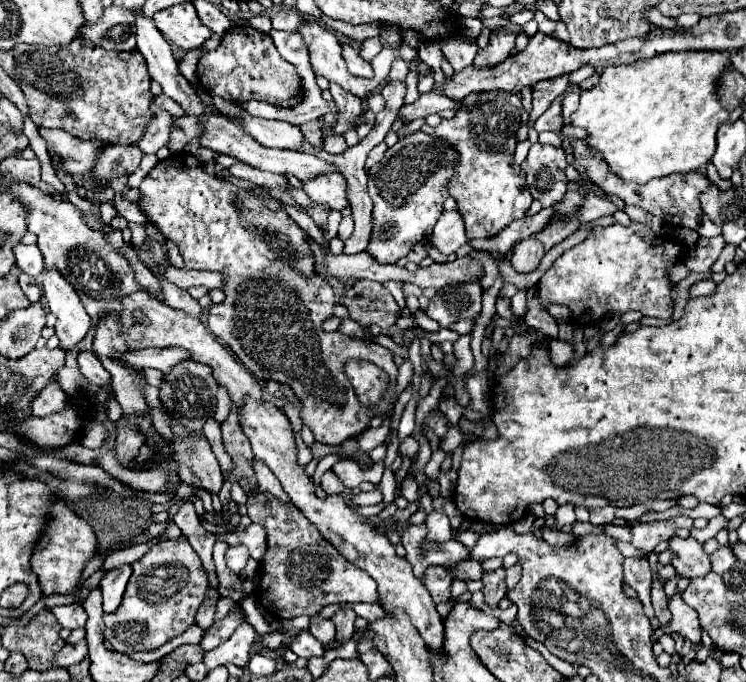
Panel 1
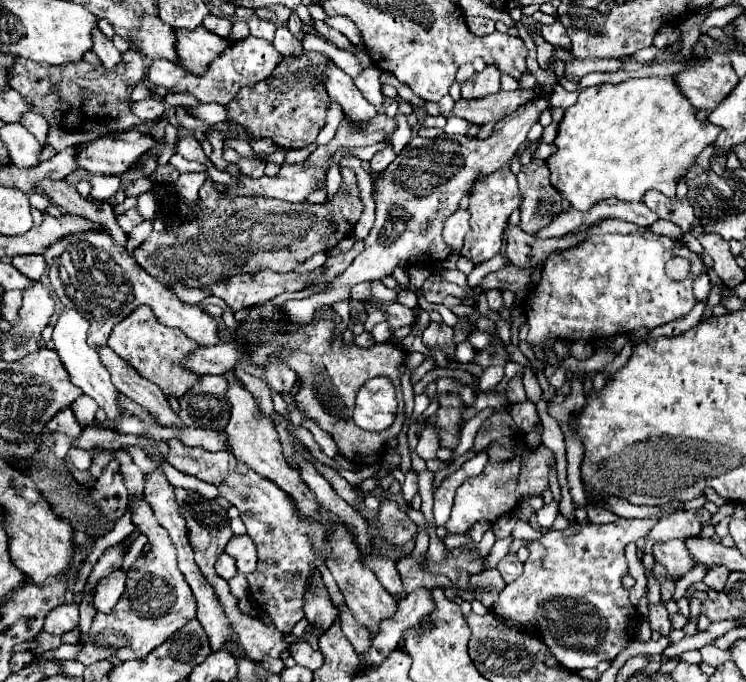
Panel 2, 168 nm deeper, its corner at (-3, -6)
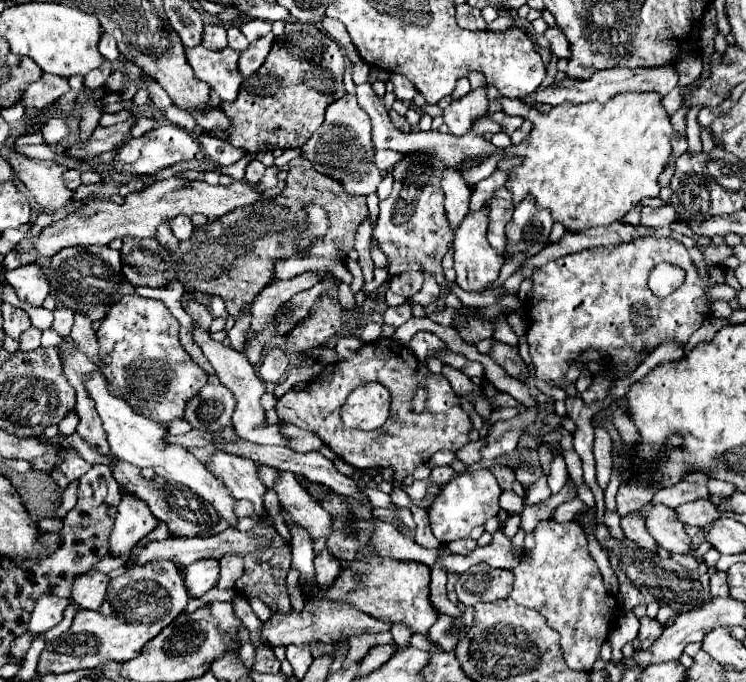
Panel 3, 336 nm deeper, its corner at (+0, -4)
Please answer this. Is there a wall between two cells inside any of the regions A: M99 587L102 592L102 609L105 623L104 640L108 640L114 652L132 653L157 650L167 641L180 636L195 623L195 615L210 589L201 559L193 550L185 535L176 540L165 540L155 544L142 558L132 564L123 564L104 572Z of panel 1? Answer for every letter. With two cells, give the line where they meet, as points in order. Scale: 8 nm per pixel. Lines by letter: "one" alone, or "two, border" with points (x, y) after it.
A: two, border (130, 564), (131, 573), (126, 582), (120, 603), (114, 610), (104, 613)

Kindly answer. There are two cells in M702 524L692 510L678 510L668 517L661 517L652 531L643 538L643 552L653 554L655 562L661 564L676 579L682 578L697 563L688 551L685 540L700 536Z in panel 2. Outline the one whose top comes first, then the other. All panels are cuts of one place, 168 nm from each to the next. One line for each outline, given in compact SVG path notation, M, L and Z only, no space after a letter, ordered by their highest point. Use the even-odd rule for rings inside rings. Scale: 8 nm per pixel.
M678 510L668 517L661 517L653 525L652 531L643 538L643 552L652 555L653 545L670 540L688 540L689 537L700 536L702 524L692 510Z
M683 540L653 545L652 554L656 558L655 562L661 564L676 579L682 578L697 565Z

